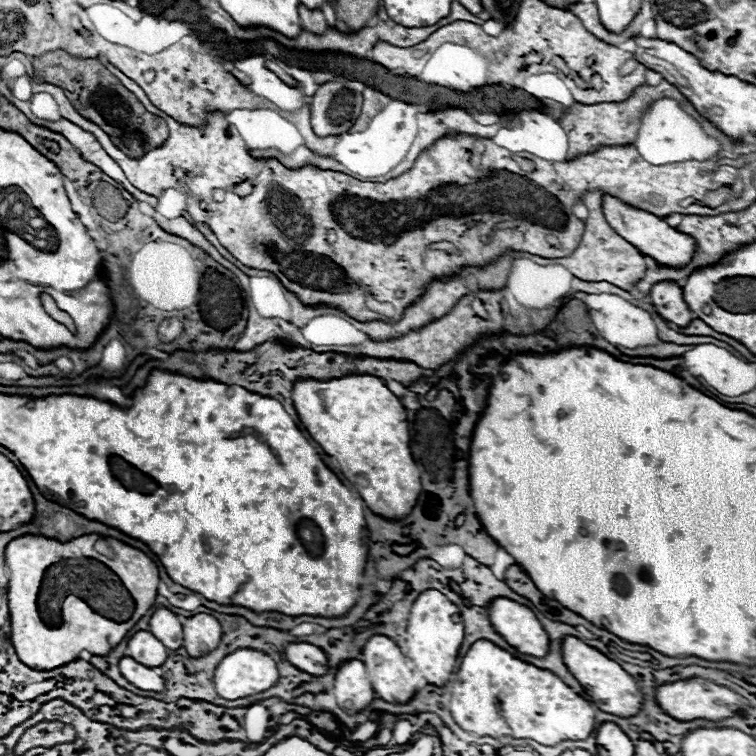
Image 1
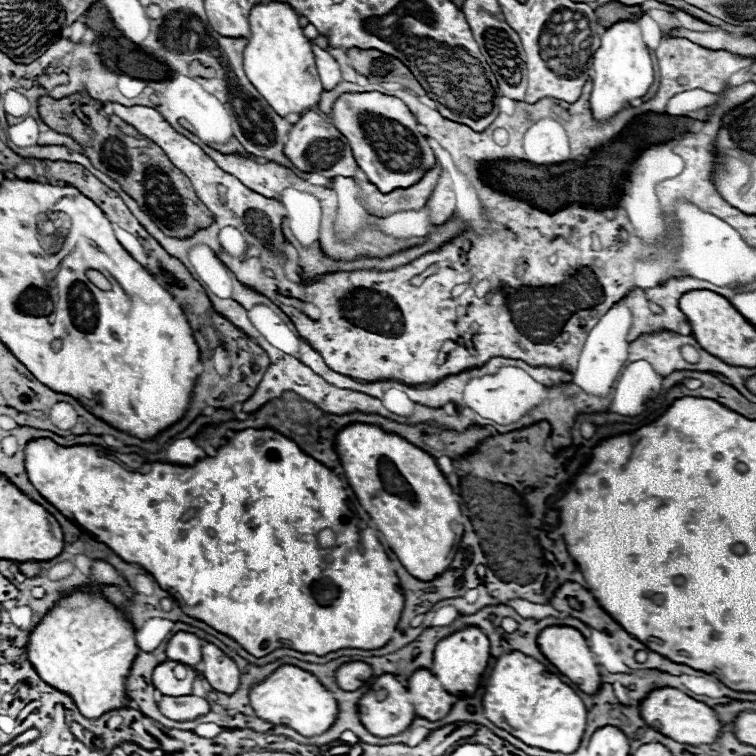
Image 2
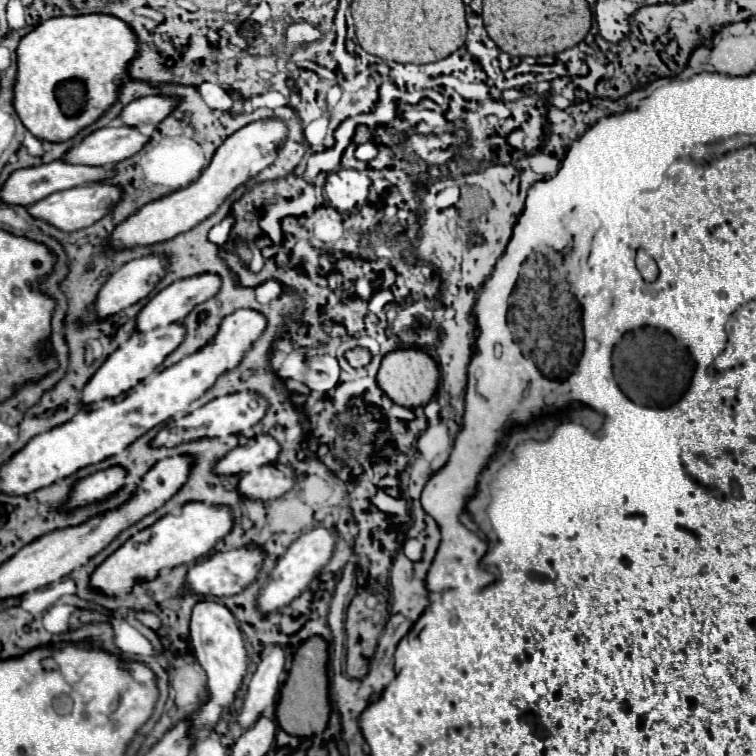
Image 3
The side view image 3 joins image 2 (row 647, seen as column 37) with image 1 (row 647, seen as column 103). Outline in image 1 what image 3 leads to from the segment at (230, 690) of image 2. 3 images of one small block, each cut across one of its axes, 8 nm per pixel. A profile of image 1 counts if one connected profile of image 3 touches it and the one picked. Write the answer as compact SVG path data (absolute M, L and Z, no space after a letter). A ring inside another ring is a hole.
M208 614L182 618L182 630L184 630L184 648L188 654L192 654L192 658L210 654L212 650L218 648L222 640L220 622Z

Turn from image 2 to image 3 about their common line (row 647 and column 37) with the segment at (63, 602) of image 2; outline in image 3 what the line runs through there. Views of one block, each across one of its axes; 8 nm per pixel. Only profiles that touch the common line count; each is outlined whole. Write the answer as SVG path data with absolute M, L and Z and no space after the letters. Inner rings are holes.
M84 14L50 18L28 32L16 50L18 78L14 86L14 108L22 124L44 142L66 142L80 130L96 122L104 112L116 104L120 84L128 76L128 64L138 56L136 32L112 14Z

